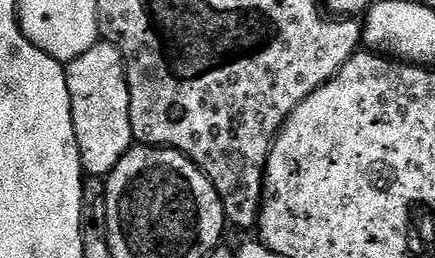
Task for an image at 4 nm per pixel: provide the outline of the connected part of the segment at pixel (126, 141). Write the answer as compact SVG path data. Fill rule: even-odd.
M99 40L92 48L88 48L88 52L84 52L84 56L68 63L66 83L83 171L90 178L105 179L112 168L120 164L134 142L124 60L111 42Z

